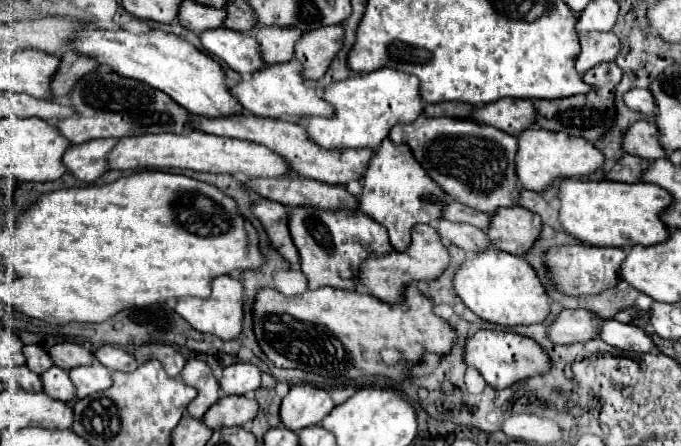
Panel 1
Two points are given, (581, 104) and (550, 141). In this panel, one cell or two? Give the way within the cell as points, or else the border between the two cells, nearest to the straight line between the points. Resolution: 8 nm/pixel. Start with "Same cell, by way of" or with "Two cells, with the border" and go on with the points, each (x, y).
Two cells, with the border (533, 126), (543, 130), (550, 130), (551, 132), (567, 132), (571, 136), (580, 136), (582, 139), (595, 144)

